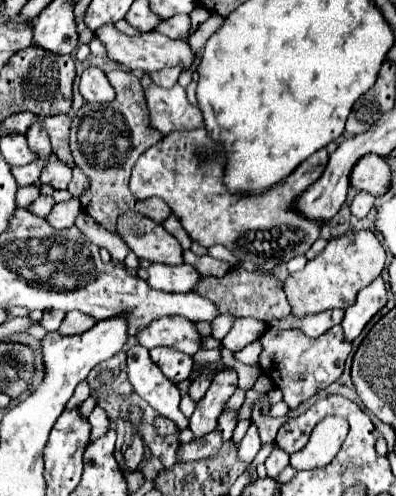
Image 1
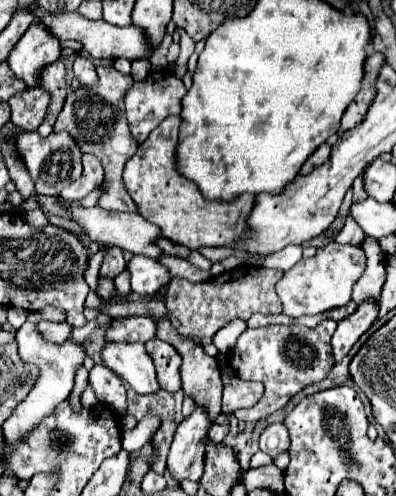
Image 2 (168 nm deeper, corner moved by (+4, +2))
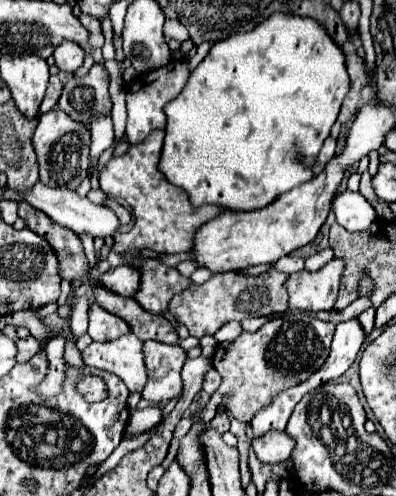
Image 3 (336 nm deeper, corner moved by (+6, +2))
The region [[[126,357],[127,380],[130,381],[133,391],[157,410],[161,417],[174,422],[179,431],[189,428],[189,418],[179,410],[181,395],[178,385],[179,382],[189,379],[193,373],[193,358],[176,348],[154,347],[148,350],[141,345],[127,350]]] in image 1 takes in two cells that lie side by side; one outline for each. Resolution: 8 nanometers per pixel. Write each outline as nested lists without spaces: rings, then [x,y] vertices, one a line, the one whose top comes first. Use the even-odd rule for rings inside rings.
[[[141,345],[134,346],[126,351],[126,357],[127,380],[130,381],[133,391],[150,404],[154,410],[157,410],[162,415],[161,417],[174,422],[179,431],[189,428],[189,418],[186,418],[184,413],[179,410],[181,402],[179,387],[168,380],[168,377],[164,376],[160,368],[154,364],[149,350]]]
[[[154,347],[149,350],[149,353],[154,364],[174,385],[178,386],[179,382],[189,379],[193,373],[193,358],[176,350],[176,348]]]

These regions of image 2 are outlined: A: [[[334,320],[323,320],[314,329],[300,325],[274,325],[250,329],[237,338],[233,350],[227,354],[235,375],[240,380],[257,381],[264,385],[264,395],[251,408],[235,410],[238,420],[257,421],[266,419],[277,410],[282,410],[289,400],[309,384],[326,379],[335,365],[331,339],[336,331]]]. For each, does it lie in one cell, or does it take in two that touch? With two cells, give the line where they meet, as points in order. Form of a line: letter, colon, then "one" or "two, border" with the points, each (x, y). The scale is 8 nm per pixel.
A: one

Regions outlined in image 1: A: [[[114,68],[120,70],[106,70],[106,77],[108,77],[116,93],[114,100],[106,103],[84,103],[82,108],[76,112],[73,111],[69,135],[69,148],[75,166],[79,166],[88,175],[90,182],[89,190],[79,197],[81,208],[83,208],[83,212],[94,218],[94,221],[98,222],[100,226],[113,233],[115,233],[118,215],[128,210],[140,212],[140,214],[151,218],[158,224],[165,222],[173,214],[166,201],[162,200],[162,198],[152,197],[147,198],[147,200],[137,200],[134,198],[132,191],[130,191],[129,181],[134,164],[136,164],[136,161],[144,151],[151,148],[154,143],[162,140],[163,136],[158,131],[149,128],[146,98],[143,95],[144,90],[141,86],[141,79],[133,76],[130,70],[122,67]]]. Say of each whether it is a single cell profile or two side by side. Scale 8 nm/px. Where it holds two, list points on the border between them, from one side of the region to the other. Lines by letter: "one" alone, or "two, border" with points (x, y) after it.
A: one

